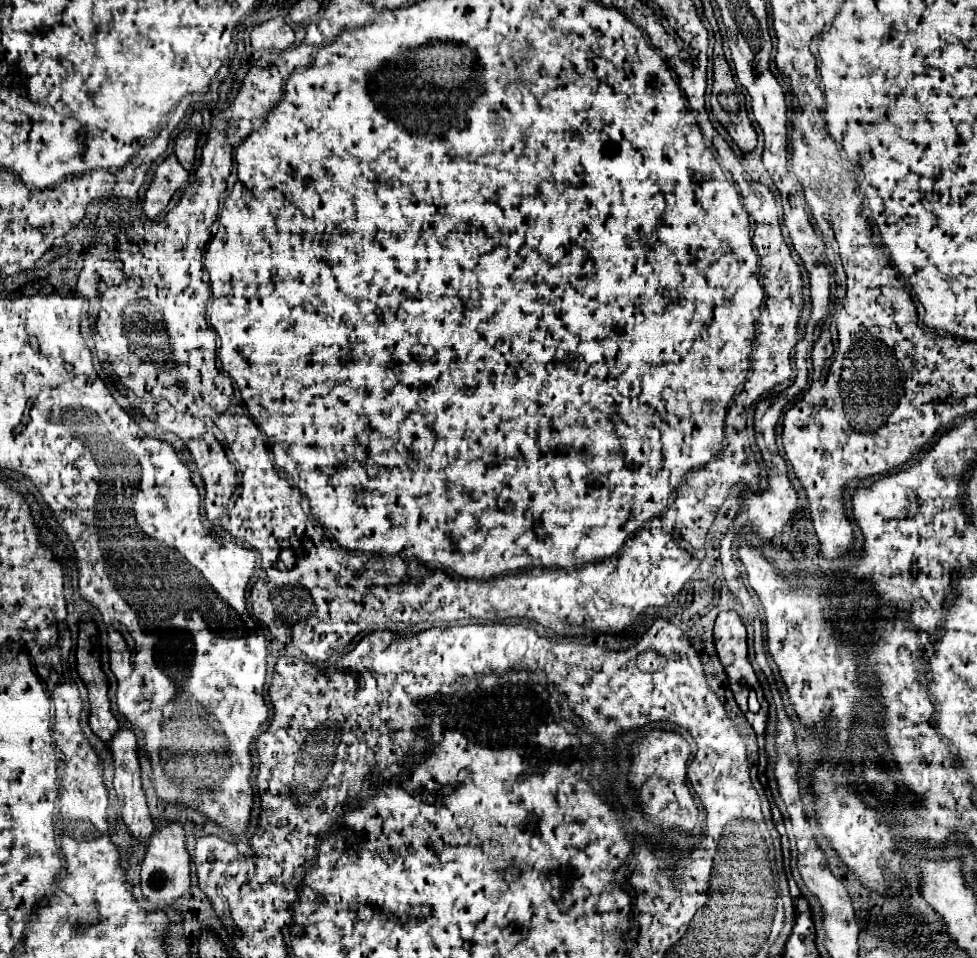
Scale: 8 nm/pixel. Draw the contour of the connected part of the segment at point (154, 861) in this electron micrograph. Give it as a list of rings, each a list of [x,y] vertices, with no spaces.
[[[170,822],[162,828],[156,828],[148,838],[146,856],[142,862],[142,892],[144,896],[160,908],[168,908],[190,890],[190,854],[184,844],[184,830],[178,822]]]

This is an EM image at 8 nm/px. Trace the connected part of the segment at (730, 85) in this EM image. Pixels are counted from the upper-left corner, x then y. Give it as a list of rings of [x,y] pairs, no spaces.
[[[720,38],[716,40],[716,50],[714,50],[714,92],[718,94],[718,90],[724,94],[724,92],[732,92],[736,90],[736,84],[734,84],[734,76],[732,76],[732,70],[730,70],[730,64],[726,62],[724,58],[724,52],[722,52],[722,42]]]

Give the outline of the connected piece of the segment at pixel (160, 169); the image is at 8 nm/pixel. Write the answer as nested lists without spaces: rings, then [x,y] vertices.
[[[170,154],[164,162],[160,162],[156,166],[152,184],[146,190],[146,200],[144,200],[146,216],[152,220],[158,218],[166,210],[172,194],[188,182],[188,176],[190,176],[190,172],[180,166],[180,162],[176,160],[174,154]]]

